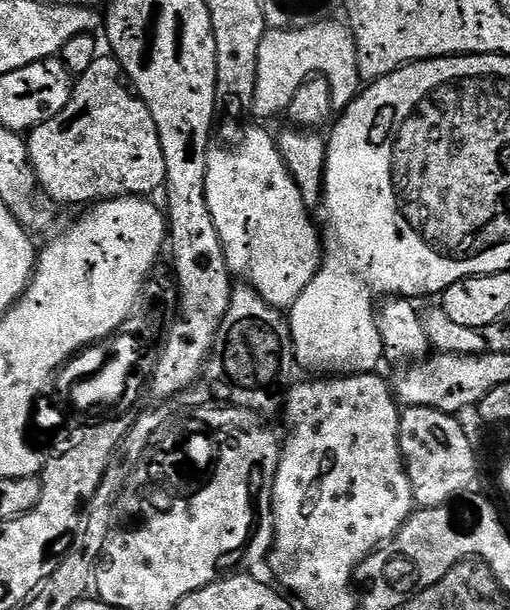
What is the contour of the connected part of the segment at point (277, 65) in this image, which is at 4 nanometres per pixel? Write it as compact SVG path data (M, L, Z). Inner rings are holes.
M331 19L312 27L269 30L260 43L253 116L274 117L277 113L278 116L285 114L286 108L292 103L292 95L300 91L300 83L315 75L328 79L335 110L347 109L358 96L364 82L358 70L356 43L349 24L342 22L341 25L338 19Z

